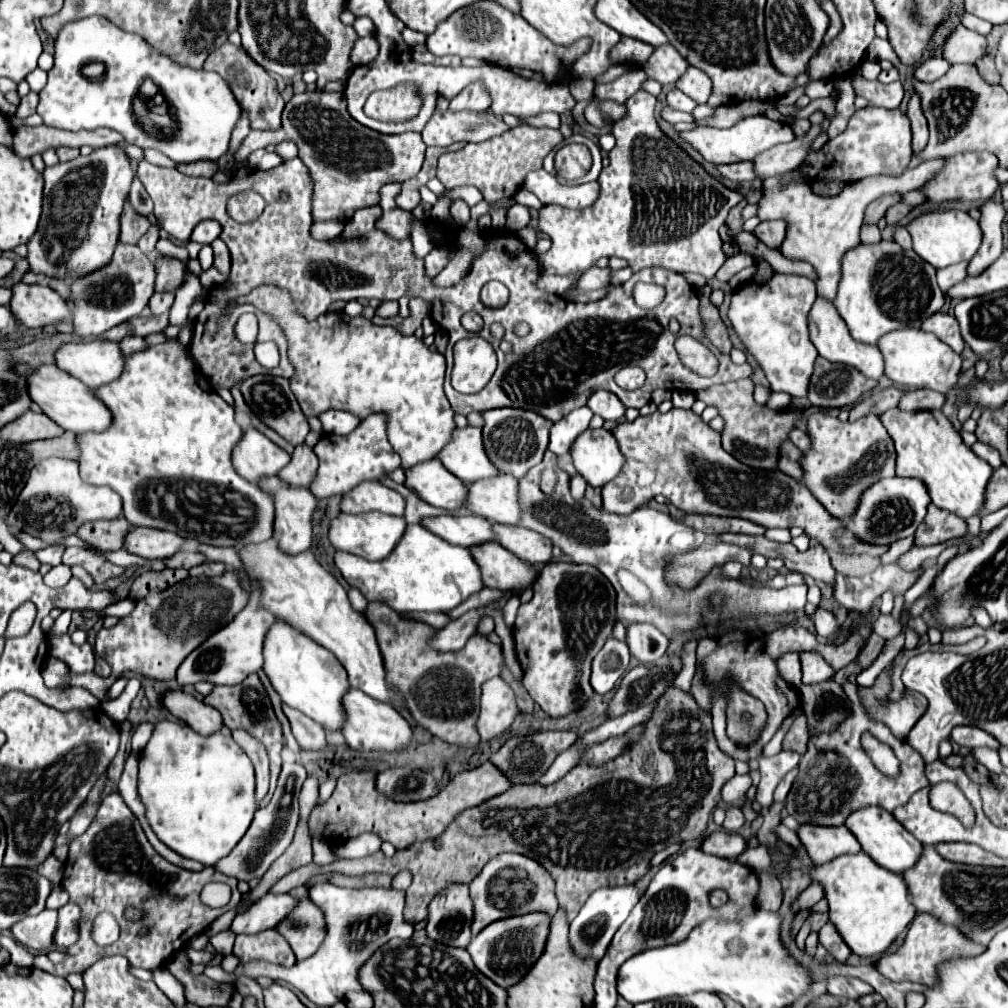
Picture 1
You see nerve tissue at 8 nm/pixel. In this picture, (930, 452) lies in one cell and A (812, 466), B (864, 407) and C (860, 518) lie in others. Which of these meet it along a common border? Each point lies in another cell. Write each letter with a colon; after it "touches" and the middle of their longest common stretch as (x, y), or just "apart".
A: touches (892, 443)
B: touches (888, 410)
C: touches (919, 480)

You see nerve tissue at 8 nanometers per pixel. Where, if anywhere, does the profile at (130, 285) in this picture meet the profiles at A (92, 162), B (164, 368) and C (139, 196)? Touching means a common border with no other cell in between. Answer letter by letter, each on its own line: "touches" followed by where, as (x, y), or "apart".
A: touches (98, 268)
B: apart
C: apart

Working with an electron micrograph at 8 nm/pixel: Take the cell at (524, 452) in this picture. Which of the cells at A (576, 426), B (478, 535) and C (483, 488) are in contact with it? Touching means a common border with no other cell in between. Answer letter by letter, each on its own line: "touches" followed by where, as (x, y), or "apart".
A: touches (548, 434)
B: apart
C: touches (506, 473)

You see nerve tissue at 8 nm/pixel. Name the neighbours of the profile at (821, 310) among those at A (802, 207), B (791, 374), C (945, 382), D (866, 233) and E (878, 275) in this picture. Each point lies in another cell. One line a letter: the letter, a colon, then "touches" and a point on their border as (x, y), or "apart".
A: touches (825, 297)
B: touches (808, 328)
C: touches (883, 359)
D: apart
E: touches (848, 328)

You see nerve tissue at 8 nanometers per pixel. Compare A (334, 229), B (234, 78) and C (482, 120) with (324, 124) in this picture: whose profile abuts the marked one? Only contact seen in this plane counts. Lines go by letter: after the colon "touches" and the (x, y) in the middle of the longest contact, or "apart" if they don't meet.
A: touches (330, 219)
B: touches (272, 130)
C: touches (422, 140)

